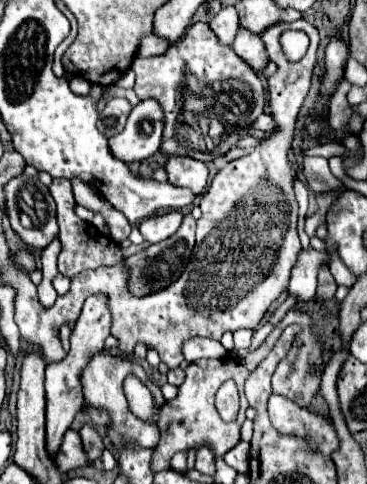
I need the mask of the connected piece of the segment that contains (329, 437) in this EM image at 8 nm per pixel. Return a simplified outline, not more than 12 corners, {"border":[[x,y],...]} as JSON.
{"border":[[272,395],[268,415],[280,433],[306,437],[330,455],[340,445],[330,417]]}

